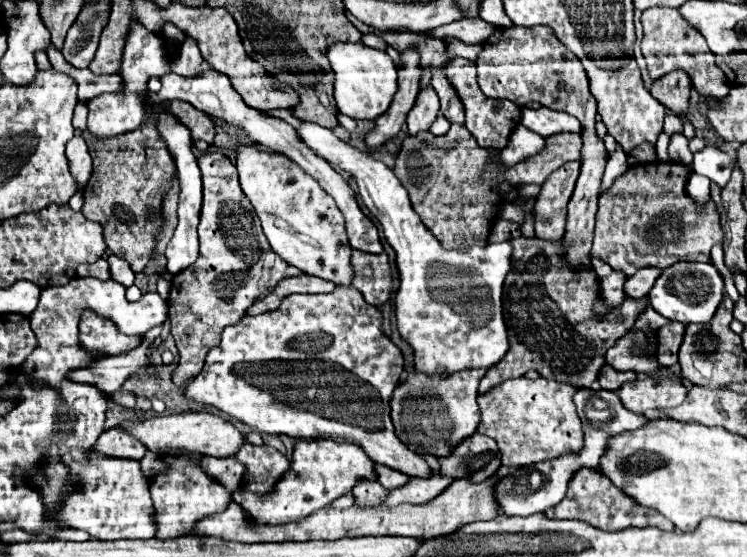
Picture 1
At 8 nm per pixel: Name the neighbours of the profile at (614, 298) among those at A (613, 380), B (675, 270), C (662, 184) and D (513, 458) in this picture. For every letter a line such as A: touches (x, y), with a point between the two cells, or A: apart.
A: apart
B: apart
C: touches (621, 272)
D: apart

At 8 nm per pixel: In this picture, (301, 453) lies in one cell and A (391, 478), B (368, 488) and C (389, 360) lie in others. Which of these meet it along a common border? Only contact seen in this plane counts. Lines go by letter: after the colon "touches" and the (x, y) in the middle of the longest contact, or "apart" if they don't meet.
A: touches (375, 471)
B: touches (362, 479)
C: touches (342, 441)

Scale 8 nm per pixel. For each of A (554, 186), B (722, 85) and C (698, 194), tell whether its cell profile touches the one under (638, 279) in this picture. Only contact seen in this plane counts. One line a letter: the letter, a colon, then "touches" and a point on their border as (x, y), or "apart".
A: apart
B: apart
C: apart

